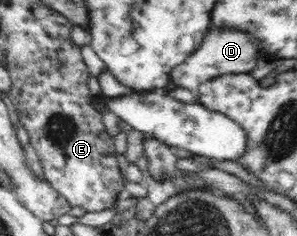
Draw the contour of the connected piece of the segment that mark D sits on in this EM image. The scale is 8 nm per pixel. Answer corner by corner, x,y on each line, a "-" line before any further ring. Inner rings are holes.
238,29
211,30
204,37
199,49
196,49
195,53
191,53
181,65
177,65
171,70
169,73
171,86
197,91
202,83
214,77
225,74
249,73
255,69
258,58
258,41
248,33
243,33

